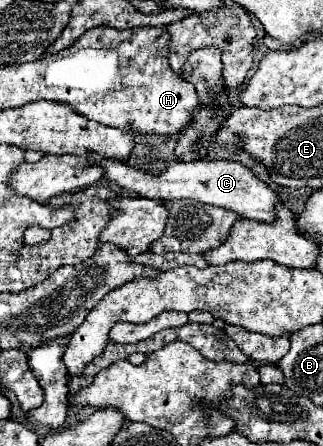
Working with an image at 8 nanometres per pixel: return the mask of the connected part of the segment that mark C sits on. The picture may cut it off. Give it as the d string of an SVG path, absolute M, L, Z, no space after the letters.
M103 160L101 166L105 168L105 178L125 190L139 192L145 198L157 198L157 200L197 200L203 204L213 204L225 210L235 212L239 218L259 220L267 222L275 218L275 204L281 204L279 196L261 182L251 170L237 162L227 160L195 160L195 162L173 162L163 174L153 176L147 172L141 172L137 168L129 168L117 160Z

